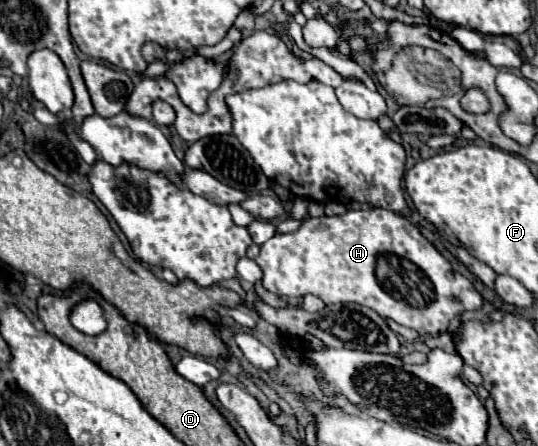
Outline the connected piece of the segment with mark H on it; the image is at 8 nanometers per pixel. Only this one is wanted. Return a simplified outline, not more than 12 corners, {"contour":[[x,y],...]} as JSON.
{"contour":[[307,218],[255,262],[277,296],[417,330],[485,302],[407,218]]}

